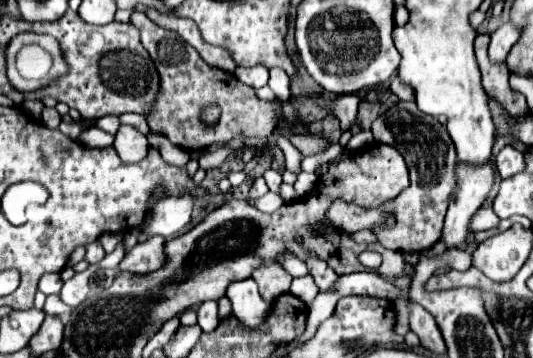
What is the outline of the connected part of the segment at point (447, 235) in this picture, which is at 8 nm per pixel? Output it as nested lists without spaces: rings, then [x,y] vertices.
[[[490,156],[488,162],[484,164],[468,164],[468,162],[458,162],[456,164],[456,192],[448,204],[448,209],[444,219],[444,230],[442,230],[442,240],[446,242],[448,248],[460,246],[464,242],[464,238],[468,236],[468,222],[470,216],[484,204],[484,200],[488,198],[492,186],[494,186],[494,178],[496,178],[496,158]]]

